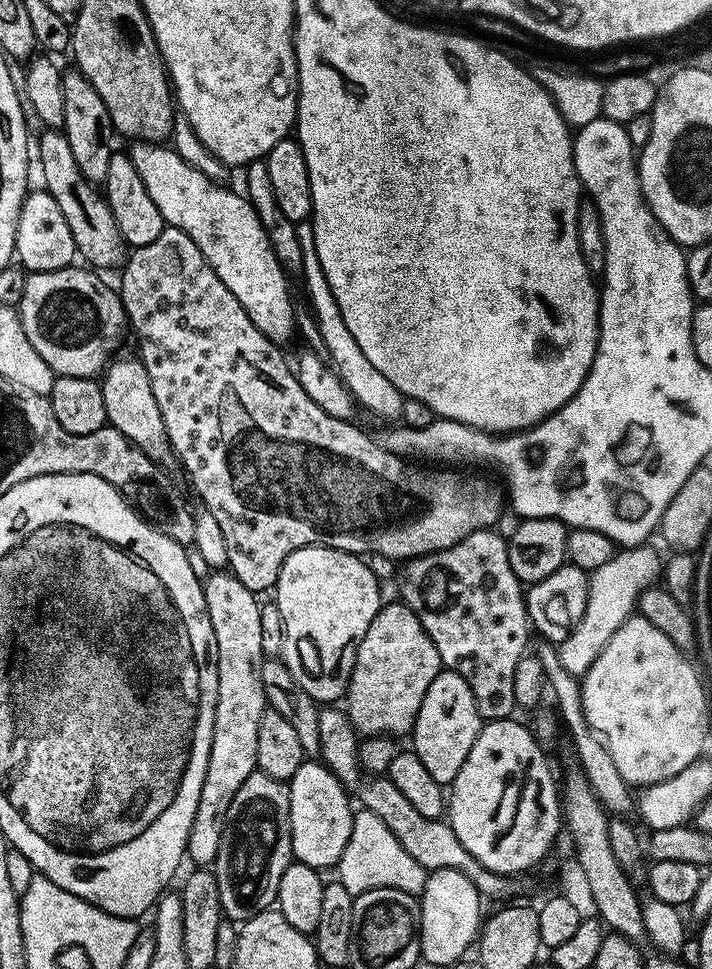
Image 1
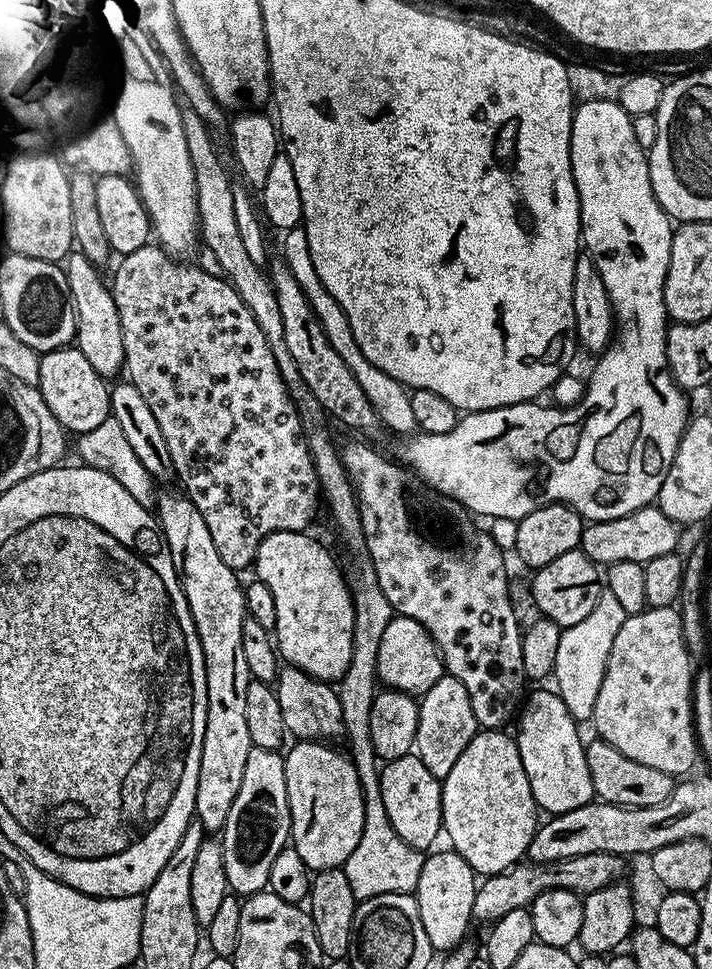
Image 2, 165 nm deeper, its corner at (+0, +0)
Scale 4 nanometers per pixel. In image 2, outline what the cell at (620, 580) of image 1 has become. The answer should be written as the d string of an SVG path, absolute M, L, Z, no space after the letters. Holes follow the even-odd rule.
M607 590L601 591L594 610L574 626L563 629L558 638L558 658L554 673L555 691L559 692L566 710L578 722L591 721L594 702L598 702L598 690L602 690L602 678L606 674L606 662L614 647L614 637L622 630L625 615L622 606Z

